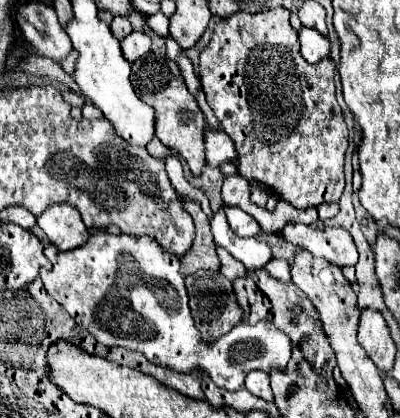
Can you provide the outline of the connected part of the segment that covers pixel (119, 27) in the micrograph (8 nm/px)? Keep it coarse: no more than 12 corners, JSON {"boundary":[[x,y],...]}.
{"boundary":[[115,16],[111,32],[117,40],[131,34],[131,24],[125,16]]}

